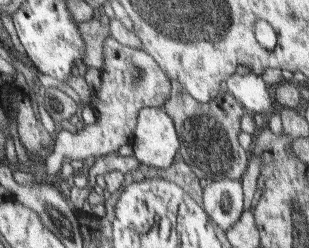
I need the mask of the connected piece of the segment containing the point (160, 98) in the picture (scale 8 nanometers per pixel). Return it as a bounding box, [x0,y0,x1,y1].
[45,36,172,169]

